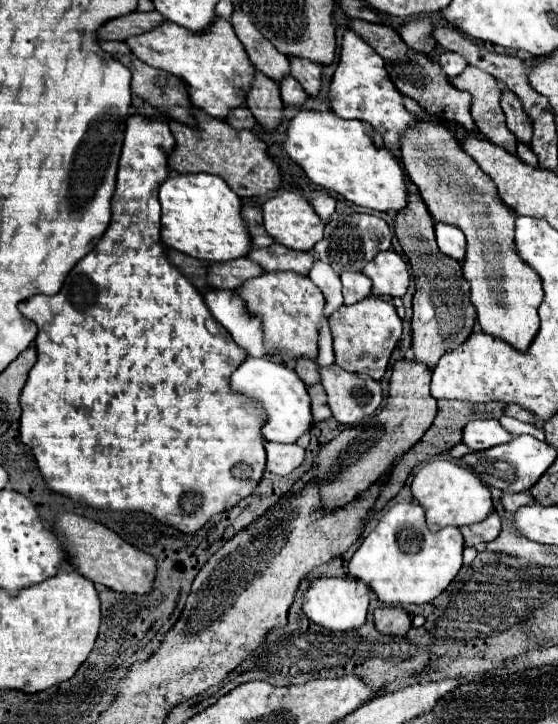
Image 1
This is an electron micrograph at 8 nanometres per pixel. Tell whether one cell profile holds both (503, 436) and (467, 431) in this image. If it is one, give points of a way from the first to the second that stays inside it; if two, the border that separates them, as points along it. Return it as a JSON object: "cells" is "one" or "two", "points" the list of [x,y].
{"cells":"one","points":[[485,436]]}

